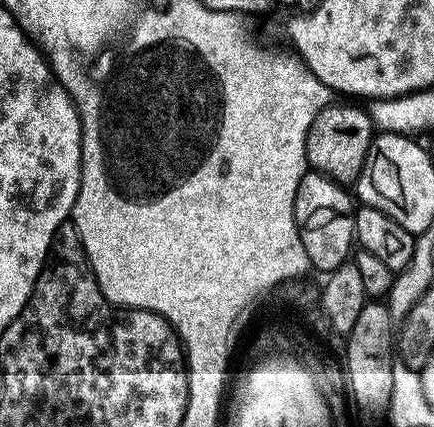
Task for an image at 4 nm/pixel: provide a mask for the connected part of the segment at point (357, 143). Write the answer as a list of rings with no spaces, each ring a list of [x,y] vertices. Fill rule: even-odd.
[[[332,103],[318,113],[307,132],[307,164],[314,172],[342,187],[354,186],[365,167],[373,140],[370,114],[355,105]]]

